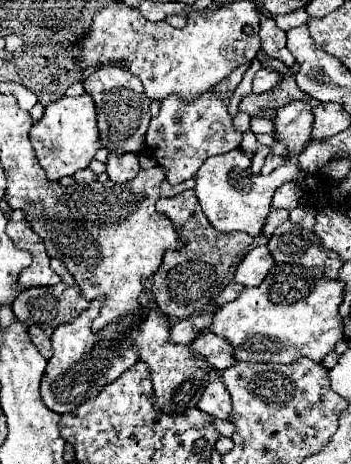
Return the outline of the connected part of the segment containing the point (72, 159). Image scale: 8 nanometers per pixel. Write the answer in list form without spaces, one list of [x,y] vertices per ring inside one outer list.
[[[83,93],[81,97],[61,97],[53,101],[45,109],[45,115],[31,127],[31,143],[49,181],[59,181],[61,177],[89,167],[95,153],[101,149],[93,99]]]

